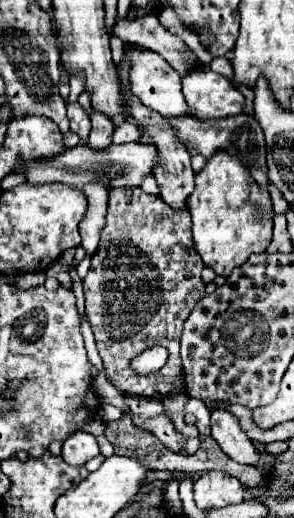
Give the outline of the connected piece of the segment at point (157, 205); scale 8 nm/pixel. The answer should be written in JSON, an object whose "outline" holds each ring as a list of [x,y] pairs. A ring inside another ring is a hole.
{"outline":[[[111,189],[109,191],[109,209],[107,209],[107,225],[101,233],[99,249],[93,253],[91,269],[83,279],[85,289],[85,313],[89,325],[93,329],[99,355],[105,365],[107,379],[127,395],[141,397],[163,397],[169,391],[165,389],[167,375],[163,371],[153,371],[147,375],[139,375],[131,369],[131,359],[141,355],[145,349],[155,345],[167,347],[169,361],[175,363],[175,381],[183,383],[181,375],[181,357],[179,357],[179,337],[183,331],[183,323],[197,305],[201,297],[205,297],[205,285],[201,281],[203,261],[197,255],[191,239],[191,215],[187,209],[171,209],[159,197],[147,195],[143,189]]]}

